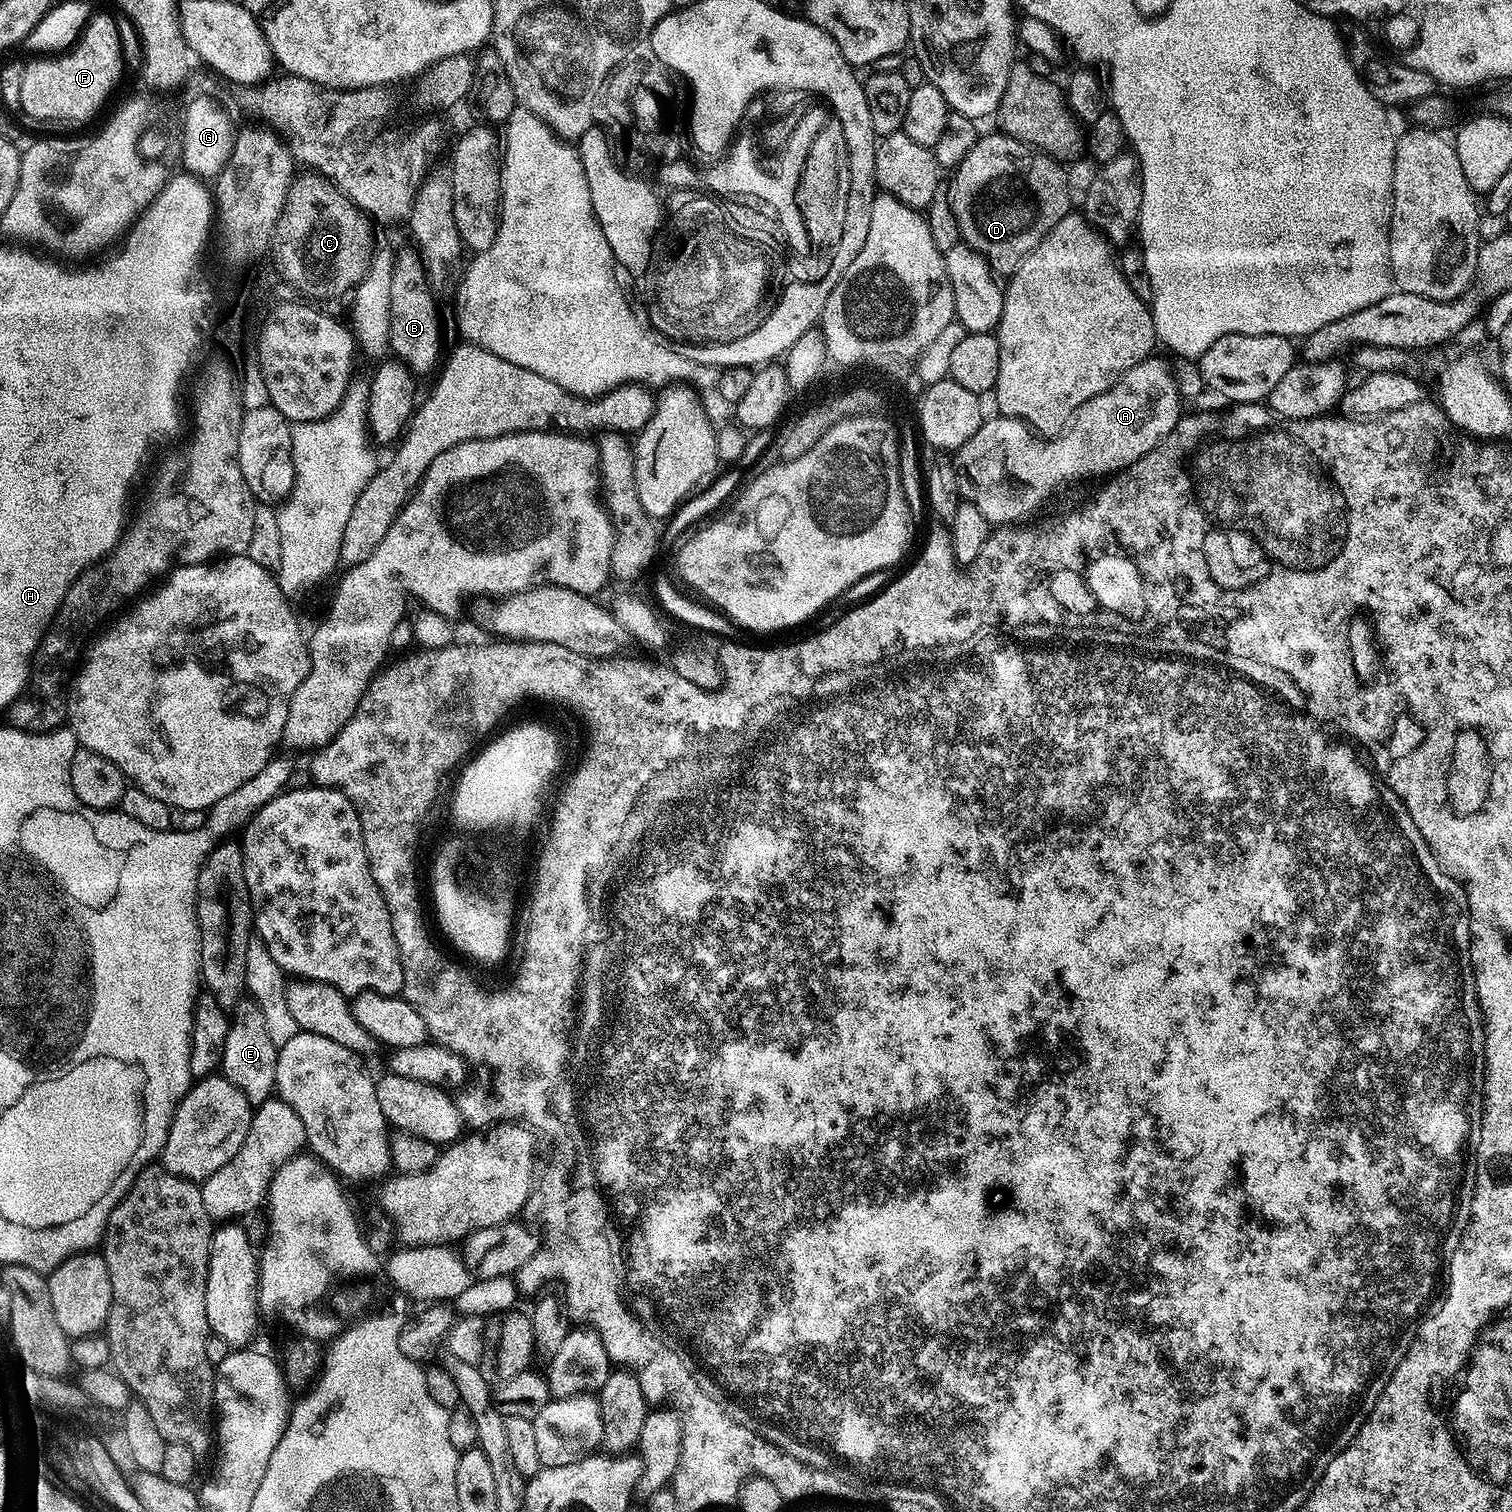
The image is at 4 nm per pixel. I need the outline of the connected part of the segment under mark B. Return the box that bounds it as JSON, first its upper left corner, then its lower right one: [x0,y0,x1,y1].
[388,246,440,374]

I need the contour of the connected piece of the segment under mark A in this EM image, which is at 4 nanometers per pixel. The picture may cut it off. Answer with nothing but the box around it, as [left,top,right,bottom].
[954,358,1182,526]

